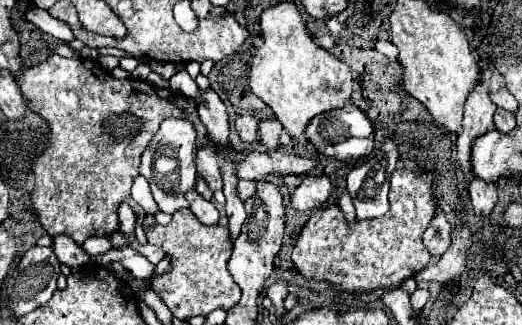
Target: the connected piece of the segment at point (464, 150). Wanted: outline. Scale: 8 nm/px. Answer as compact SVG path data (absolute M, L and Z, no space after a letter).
M478 80L472 92L468 94L468 100L464 104L464 122L462 122L462 132L458 134L456 150L458 150L458 162L466 174L466 182L472 178L472 168L470 168L470 146L472 140L490 128L494 128L492 116L496 112L496 104L492 104L488 96L488 86Z

